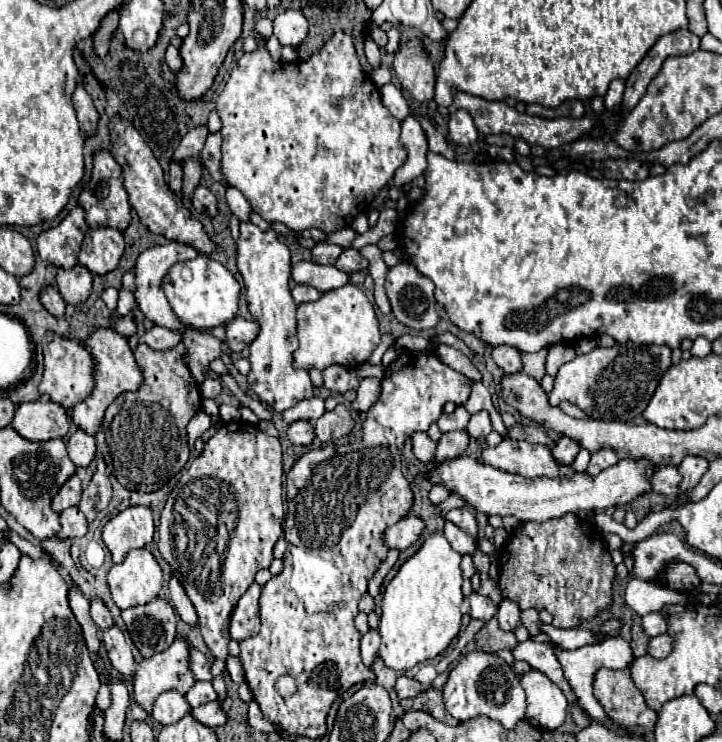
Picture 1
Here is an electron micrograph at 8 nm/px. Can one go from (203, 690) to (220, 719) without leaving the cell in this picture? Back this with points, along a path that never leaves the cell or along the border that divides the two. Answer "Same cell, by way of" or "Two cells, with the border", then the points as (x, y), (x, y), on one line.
Two cells, with the border (191, 709), (200, 707), (200, 705), (204, 705), (204, 703), (219, 700)

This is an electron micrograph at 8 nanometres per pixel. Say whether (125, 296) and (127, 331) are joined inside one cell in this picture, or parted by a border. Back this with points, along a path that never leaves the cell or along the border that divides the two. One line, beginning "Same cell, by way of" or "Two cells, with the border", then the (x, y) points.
Two cells, with the border (113, 316), (124, 318), (126, 317), (126, 315), (132, 313)

